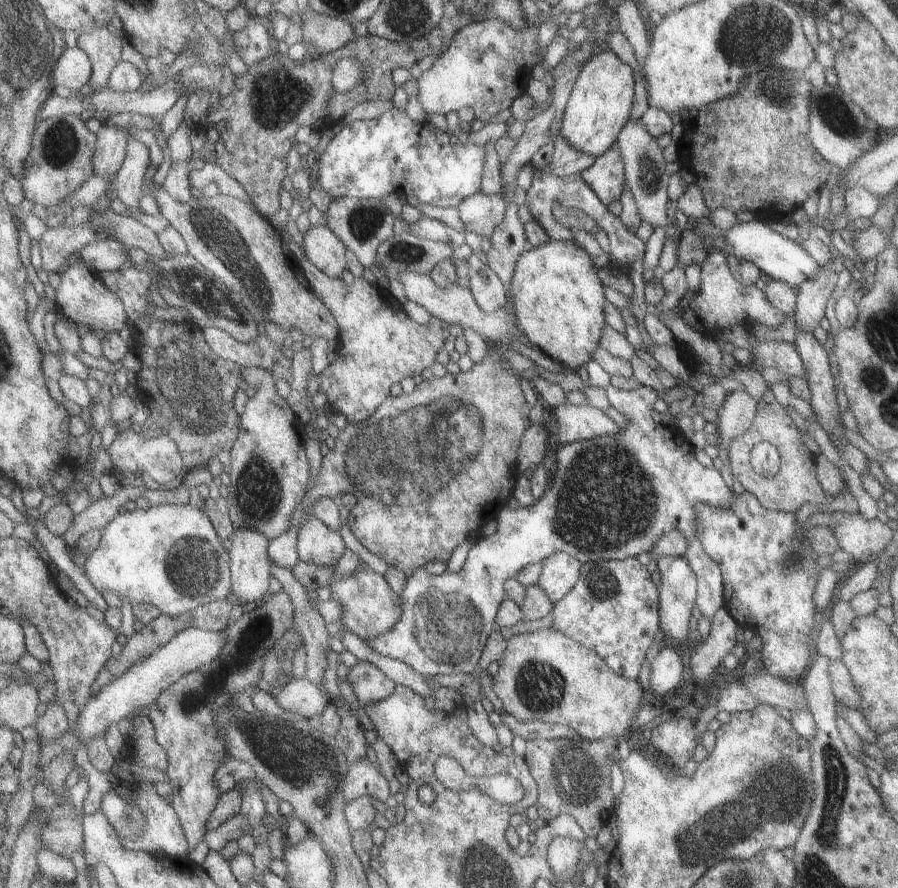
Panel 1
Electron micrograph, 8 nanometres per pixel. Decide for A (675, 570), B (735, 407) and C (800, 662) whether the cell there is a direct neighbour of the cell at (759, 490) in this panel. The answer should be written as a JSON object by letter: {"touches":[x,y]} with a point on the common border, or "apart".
{"A":"apart","B":{"touches":[734,437]},"C":{"touches":[765,507]}}

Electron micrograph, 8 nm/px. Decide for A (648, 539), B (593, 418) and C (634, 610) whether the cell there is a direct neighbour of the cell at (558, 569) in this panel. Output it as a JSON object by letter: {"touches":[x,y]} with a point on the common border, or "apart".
{"A":{"touches":[566,553]},"B":"apart","C":{"touches":[572,585]}}

